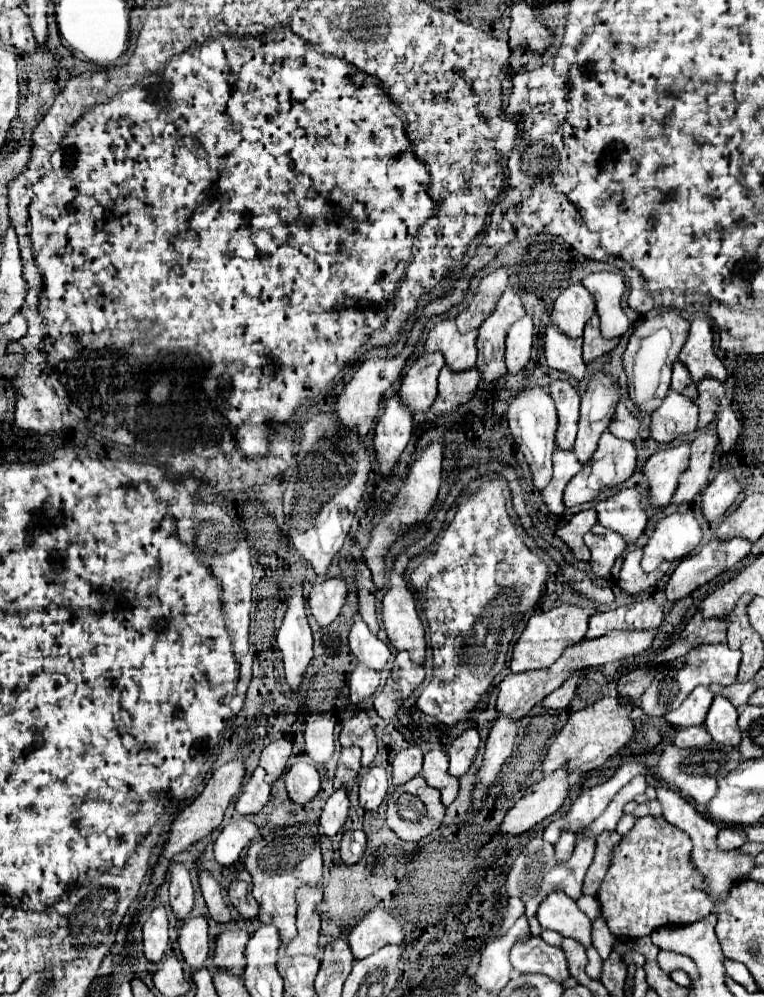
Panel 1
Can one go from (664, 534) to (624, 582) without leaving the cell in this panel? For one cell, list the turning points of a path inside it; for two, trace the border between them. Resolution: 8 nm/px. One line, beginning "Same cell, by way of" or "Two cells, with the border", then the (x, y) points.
Two cells, with the border (644, 547), (641, 565), (646, 572), (654, 571), (664, 562), (670, 562)

